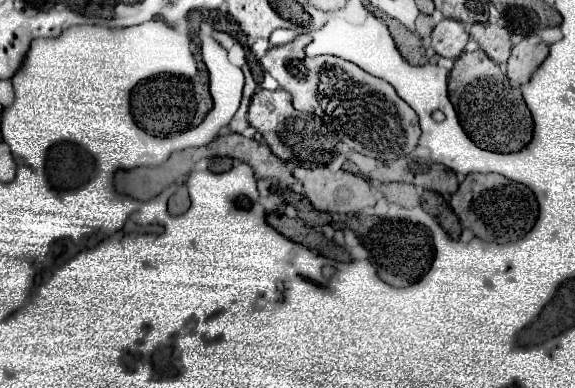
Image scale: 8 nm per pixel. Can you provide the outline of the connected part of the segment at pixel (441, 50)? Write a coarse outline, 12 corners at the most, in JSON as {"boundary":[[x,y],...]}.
{"boundary":[[444,18],[432,32],[432,48],[456,60],[470,36],[458,20]]}

